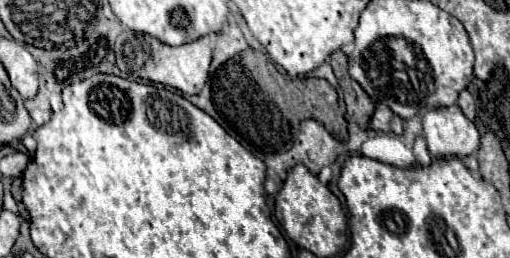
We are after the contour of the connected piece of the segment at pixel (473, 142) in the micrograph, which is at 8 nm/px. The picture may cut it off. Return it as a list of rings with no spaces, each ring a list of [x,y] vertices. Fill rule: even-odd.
[[[459,105],[451,107],[433,107],[423,115],[423,131],[425,131],[425,141],[429,147],[429,153],[433,157],[445,157],[445,155],[457,155],[463,159],[469,153],[475,153],[479,149],[479,131],[469,121]]]

